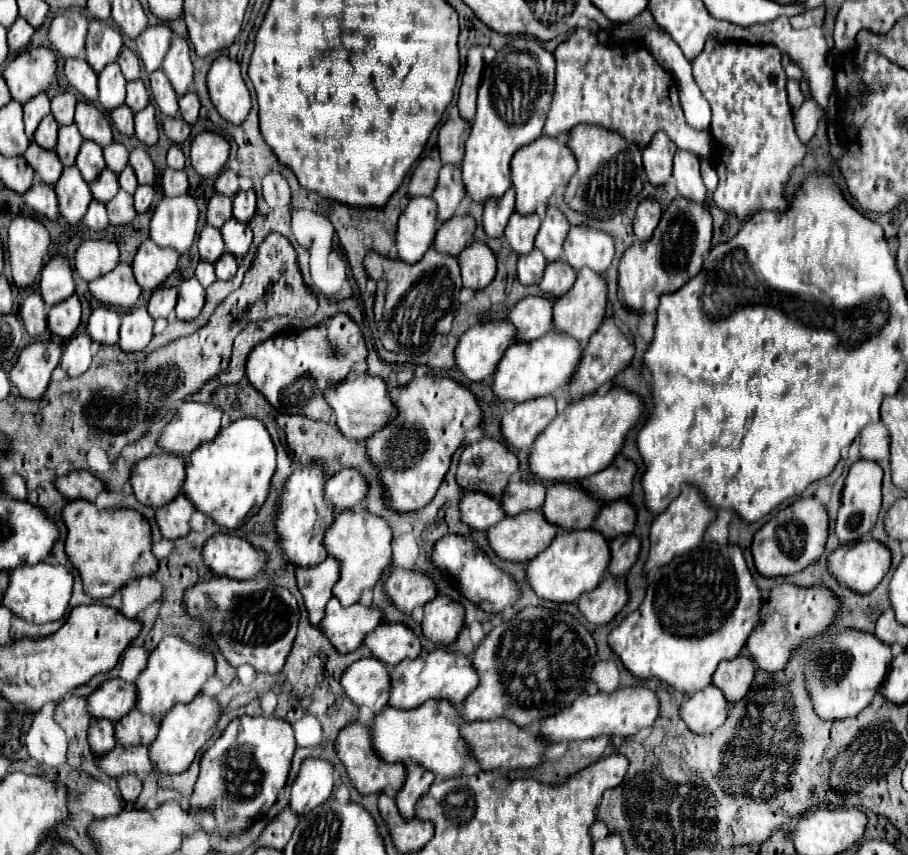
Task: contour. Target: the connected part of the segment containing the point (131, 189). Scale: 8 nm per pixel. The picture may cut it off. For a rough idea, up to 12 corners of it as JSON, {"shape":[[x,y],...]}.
{"shape":[[131,166],[119,178],[119,188],[127,194],[135,194],[135,188],[139,184],[135,182],[135,172]]}

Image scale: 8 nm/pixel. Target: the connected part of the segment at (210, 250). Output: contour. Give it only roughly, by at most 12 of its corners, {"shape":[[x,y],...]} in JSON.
{"shape":[[207,226],[199,234],[201,260],[215,264],[223,250],[221,232]]}

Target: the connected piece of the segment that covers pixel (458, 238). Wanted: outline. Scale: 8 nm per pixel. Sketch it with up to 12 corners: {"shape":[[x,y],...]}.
{"shape":[[453,216],[437,230],[433,248],[459,256],[473,238],[475,220]]}

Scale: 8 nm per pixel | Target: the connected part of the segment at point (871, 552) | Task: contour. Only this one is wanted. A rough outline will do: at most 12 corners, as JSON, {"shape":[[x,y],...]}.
{"shape":[[871,538],[839,546],[827,570],[855,594],[889,572],[889,550]]}

